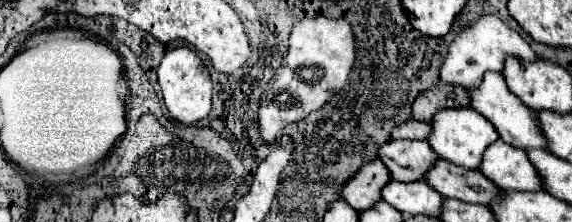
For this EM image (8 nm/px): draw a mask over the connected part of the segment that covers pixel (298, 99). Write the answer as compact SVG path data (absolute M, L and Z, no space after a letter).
M318 16L312 20L298 20L292 26L288 44L288 54L284 56L282 66L274 72L264 94L260 96L258 128L260 138L266 144L274 144L286 124L298 122L306 114L324 106L344 86L356 60L354 36L350 24L344 18L332 20Z

